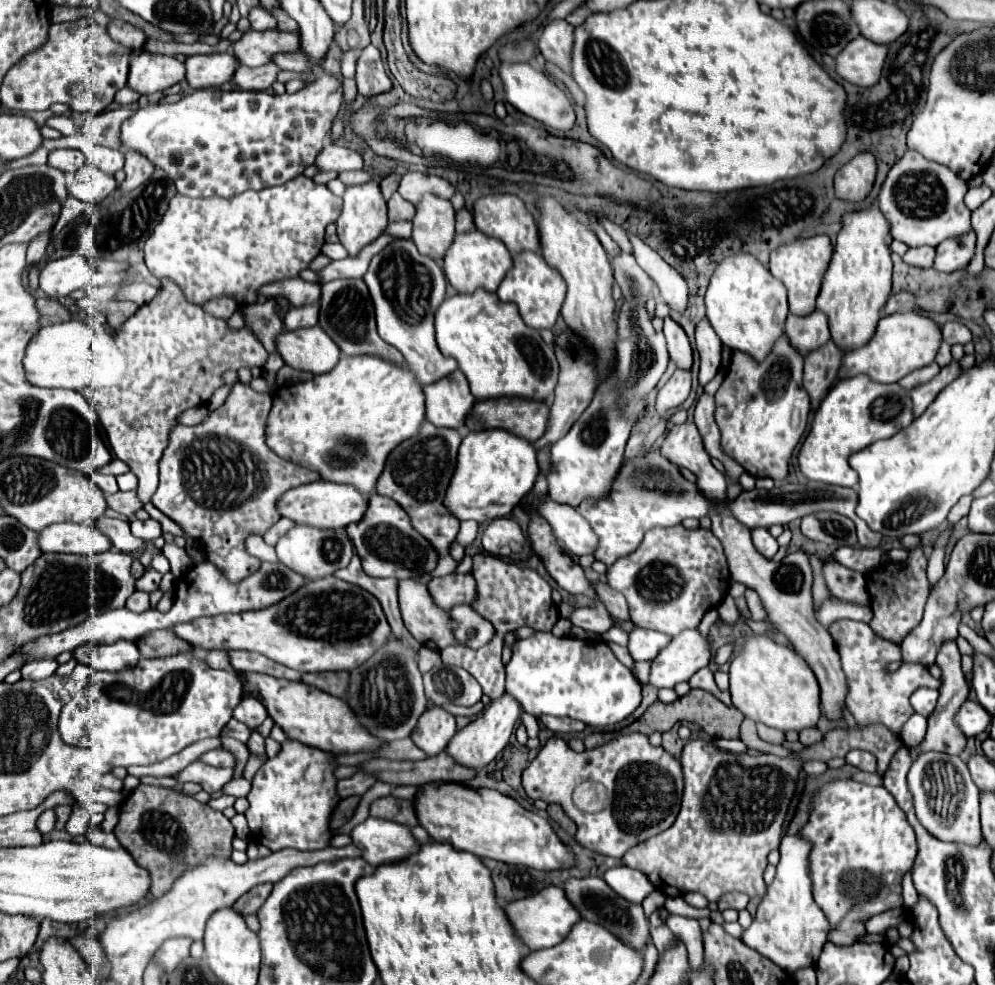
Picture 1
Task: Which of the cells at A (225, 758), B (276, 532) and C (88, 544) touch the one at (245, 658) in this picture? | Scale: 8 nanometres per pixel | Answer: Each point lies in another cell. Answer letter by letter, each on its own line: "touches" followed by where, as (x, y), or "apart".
A: apart
B: apart
C: apart

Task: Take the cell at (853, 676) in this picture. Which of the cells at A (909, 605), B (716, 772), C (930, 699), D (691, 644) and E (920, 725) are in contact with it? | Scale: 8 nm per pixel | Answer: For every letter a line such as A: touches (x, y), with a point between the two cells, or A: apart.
A: touches (881, 635)
B: touches (882, 725)
C: touches (914, 691)
D: apart
E: touches (904, 723)

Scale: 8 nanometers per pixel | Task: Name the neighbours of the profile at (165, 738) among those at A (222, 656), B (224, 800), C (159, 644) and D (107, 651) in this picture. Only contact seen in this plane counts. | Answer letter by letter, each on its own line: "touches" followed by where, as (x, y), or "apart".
A: touches (215, 667)
B: apart
C: touches (167, 655)
D: touches (125, 667)

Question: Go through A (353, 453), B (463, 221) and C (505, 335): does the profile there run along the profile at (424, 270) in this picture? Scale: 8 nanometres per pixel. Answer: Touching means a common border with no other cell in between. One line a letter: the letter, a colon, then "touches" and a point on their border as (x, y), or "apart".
A: touches (412, 373)
B: apart
C: touches (435, 335)

